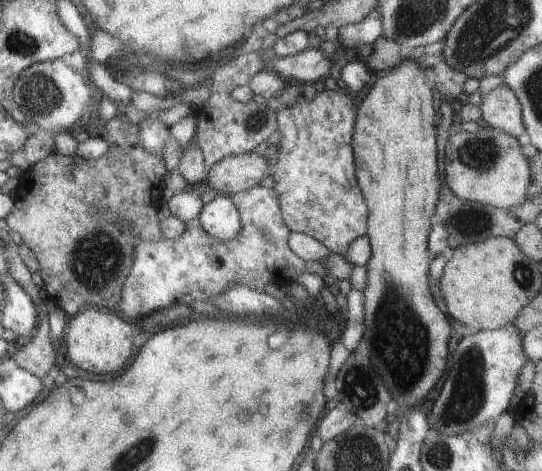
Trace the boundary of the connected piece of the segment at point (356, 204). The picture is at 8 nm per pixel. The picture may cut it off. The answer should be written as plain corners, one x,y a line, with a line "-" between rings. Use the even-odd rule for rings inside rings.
304,89
292,94
288,107
277,113
281,138
271,172
281,216
288,228
316,239
330,252
346,258
351,242
367,234
368,207
354,182
351,138
356,115
352,99
341,89
326,89
322,93

